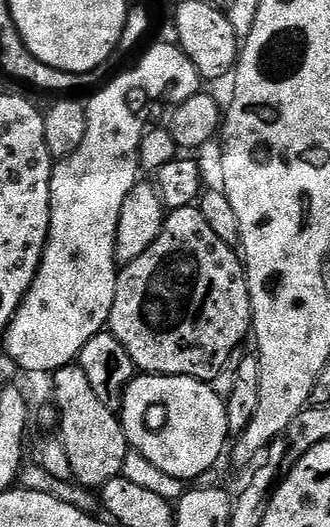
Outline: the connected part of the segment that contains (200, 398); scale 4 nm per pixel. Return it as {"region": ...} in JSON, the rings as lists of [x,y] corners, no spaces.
{"region":[[[134,376],[125,392],[119,416],[130,446],[141,453],[143,459],[151,459],[159,471],[167,471],[167,475],[175,475],[175,479],[186,483],[193,483],[199,475],[218,464],[216,461],[225,449],[225,440],[231,437],[227,427],[225,398],[215,395],[210,382],[194,377]]]}

